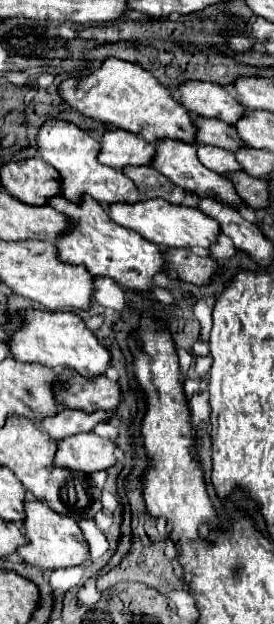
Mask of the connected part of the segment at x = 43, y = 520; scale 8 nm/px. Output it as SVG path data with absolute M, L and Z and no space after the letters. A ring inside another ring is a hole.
M30 497L24 501L24 511L26 511L26 517L22 521L22 527L24 527L24 537L28 543L24 543L20 549L16 549L16 553L26 563L30 563L42 571L52 571L52 569L60 569L60 567L80 565L88 559L86 557L88 547L86 547L86 541L84 541L82 531L74 517L54 513L48 507L48 503L40 501L40 499L30 499Z

